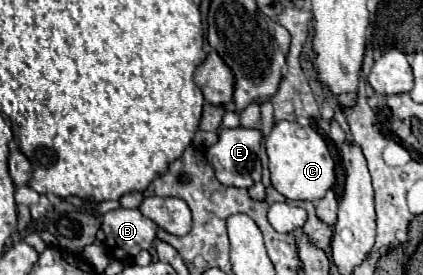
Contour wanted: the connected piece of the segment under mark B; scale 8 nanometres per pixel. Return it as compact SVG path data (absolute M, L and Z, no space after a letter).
M114 209L102 217L102 231L106 235L104 247L110 257L126 259L148 249L158 227L144 217L140 209Z

